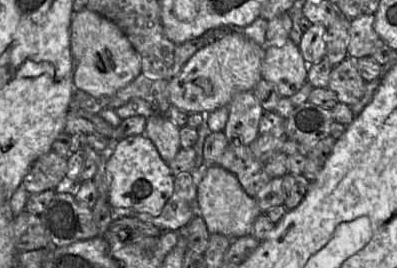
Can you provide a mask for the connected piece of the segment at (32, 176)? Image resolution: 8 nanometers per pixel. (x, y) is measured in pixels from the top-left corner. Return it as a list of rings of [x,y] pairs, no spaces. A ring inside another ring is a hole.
[[[49,151],[36,159],[22,180],[29,194],[54,190],[66,176],[66,159],[54,151]]]

